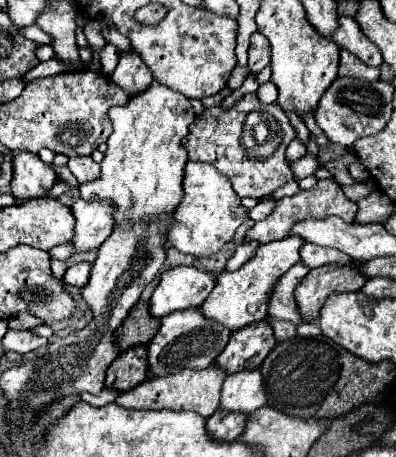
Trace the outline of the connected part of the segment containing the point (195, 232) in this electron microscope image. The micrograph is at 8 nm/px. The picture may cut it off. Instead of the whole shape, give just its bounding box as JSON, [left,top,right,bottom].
[170,162,248,256]

